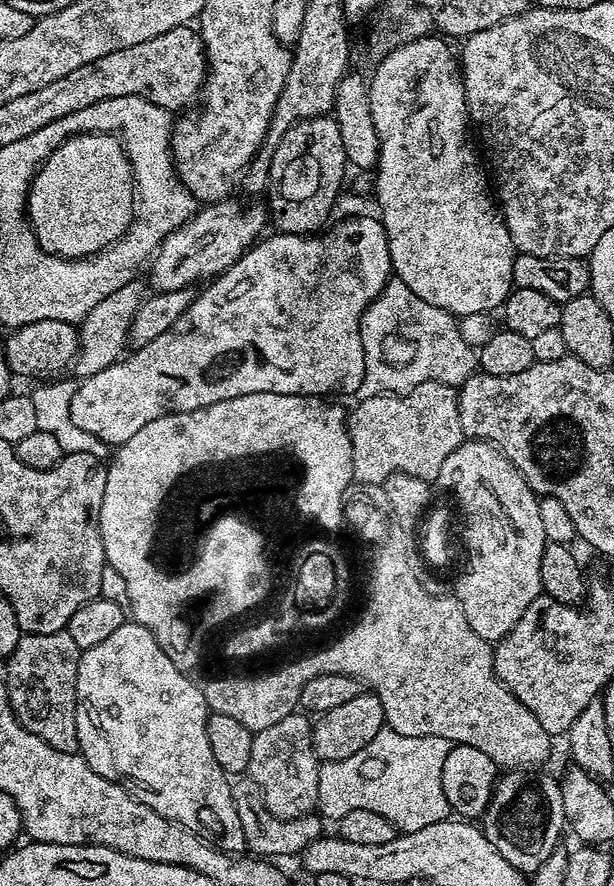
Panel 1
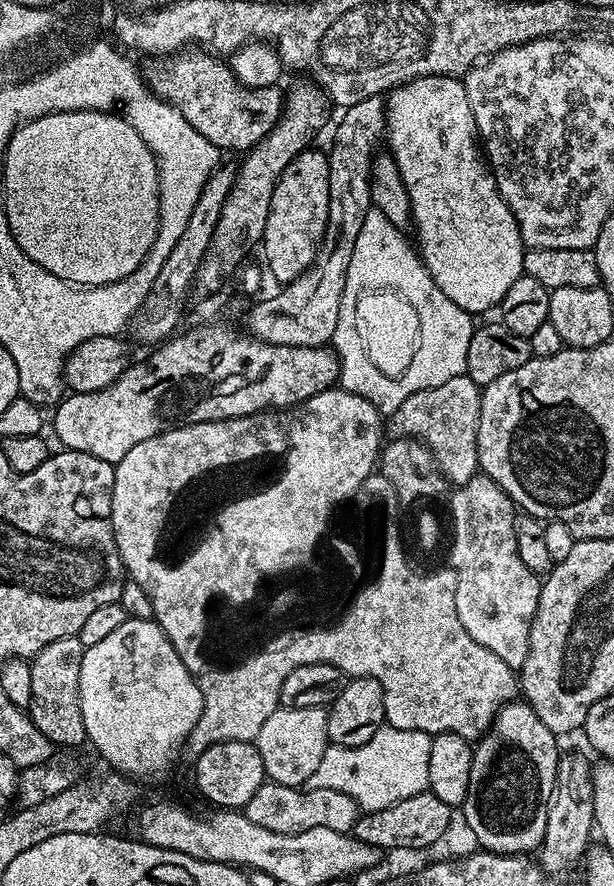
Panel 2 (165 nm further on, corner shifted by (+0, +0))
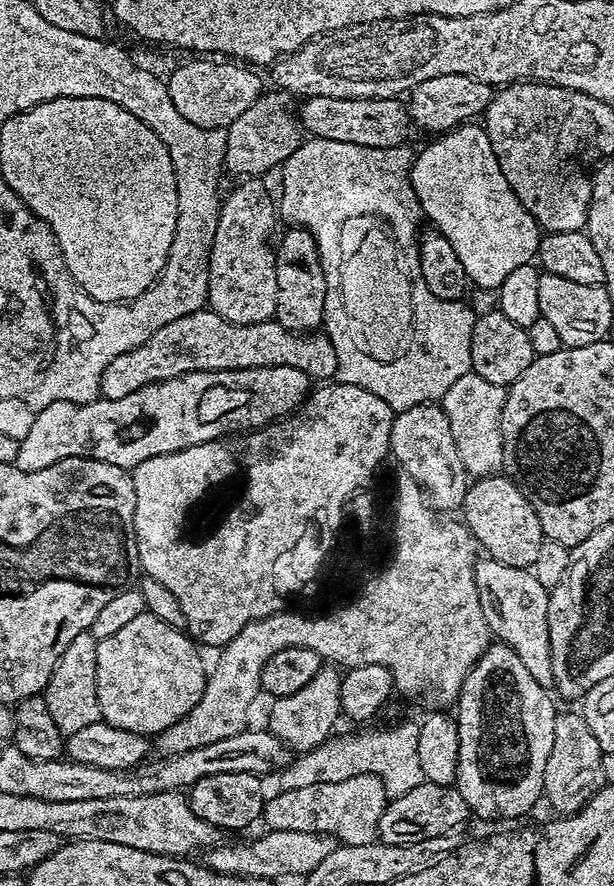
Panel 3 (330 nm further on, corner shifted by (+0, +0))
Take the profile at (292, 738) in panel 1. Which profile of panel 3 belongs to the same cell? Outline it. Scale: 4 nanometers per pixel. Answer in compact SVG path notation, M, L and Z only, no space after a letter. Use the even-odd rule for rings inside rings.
M324 666L314 676L314 682L298 690L298 694L275 697L271 701L272 709L268 712L267 731L274 733L293 753L313 752L333 735L332 727L336 719L341 719L340 678L341 673L335 667Z

